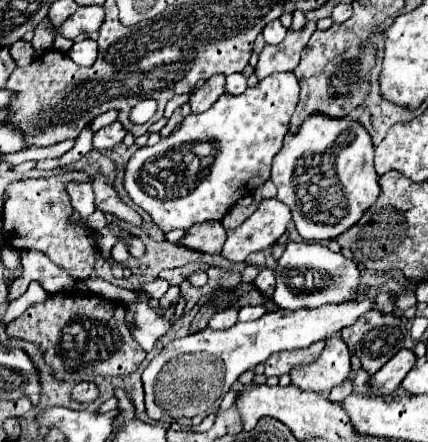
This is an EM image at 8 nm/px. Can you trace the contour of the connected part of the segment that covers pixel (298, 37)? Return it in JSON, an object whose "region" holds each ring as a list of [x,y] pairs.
{"region":[[[308,20],[300,30],[288,30],[284,42],[270,46],[266,44],[258,56],[256,76],[258,80],[274,72],[292,72],[300,62],[300,52],[308,44],[310,36],[316,32],[316,22]]]}

